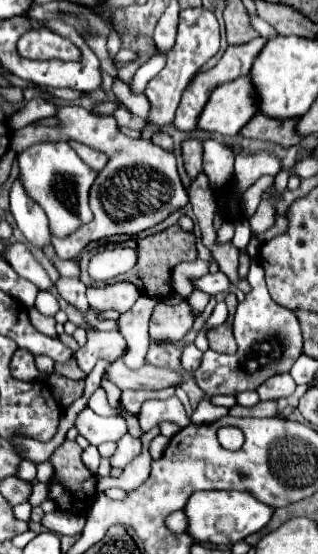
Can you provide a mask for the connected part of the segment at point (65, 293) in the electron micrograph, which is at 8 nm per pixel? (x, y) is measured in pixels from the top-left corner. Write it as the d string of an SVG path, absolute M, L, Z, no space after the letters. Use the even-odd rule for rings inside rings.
M58 279L58 293L60 297L70 303L72 307L76 307L84 317L88 313L88 301L86 301L86 287L80 279Z

